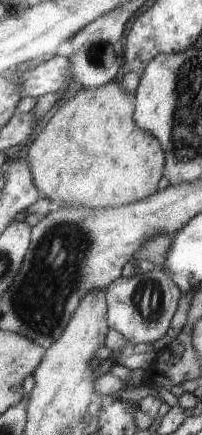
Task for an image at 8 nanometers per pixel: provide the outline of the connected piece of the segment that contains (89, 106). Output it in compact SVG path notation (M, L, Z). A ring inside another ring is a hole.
M117 79L99 88L70 91L41 133L33 138L29 155L33 178L42 196L55 205L62 202L91 208L118 207L146 199L157 192L157 185L164 177L166 152L157 137L137 125L136 91L125 91L120 82Z

